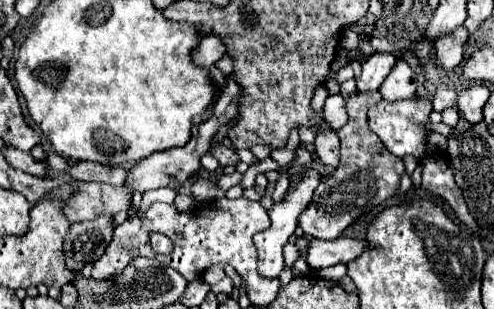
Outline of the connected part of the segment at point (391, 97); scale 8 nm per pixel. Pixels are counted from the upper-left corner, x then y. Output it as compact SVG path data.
M397 59L393 65L391 73L381 85L381 95L385 101L401 101L401 99L411 99L417 93L417 81L415 81L415 71L409 67L407 61Z

